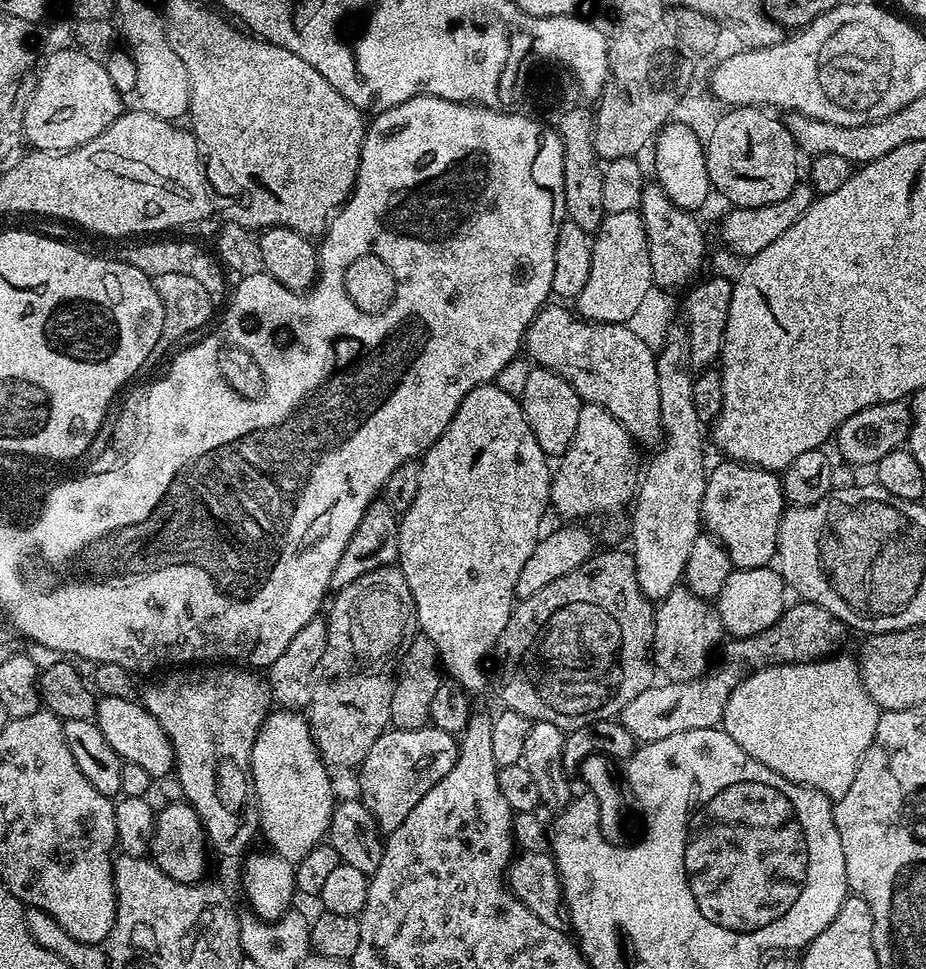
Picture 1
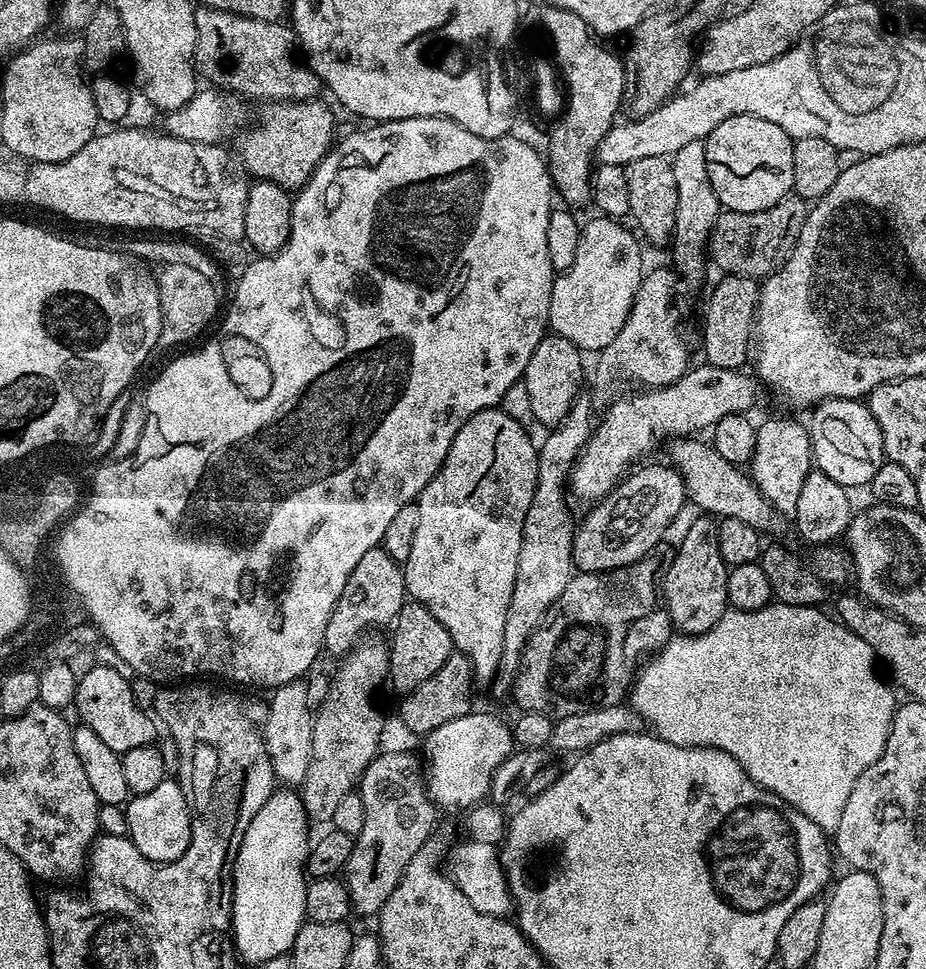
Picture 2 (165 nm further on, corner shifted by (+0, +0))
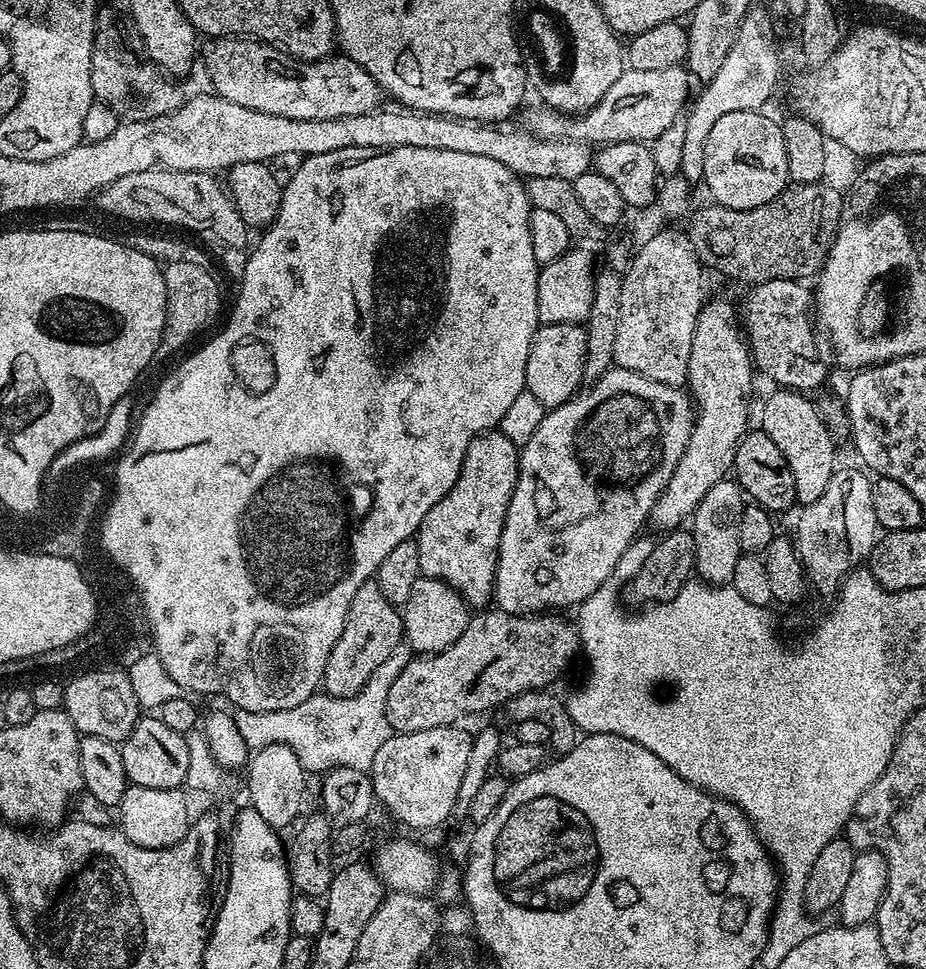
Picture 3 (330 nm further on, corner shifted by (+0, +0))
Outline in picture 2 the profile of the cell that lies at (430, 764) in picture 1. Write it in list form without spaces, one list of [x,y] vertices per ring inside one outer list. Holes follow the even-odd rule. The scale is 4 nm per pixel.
[[[384,750],[377,754],[370,766],[366,766],[360,778],[358,791],[362,798],[362,806],[366,806],[366,819],[362,821],[362,830],[354,837],[352,853],[342,873],[355,915],[375,917],[379,913],[386,898],[394,894],[394,886],[398,886],[406,866],[410,866],[410,858],[414,858],[414,854],[418,854],[418,850],[422,850],[424,843],[433,835],[432,827],[436,824],[438,808],[428,795],[426,776],[422,771],[421,761],[417,760],[408,752]]]

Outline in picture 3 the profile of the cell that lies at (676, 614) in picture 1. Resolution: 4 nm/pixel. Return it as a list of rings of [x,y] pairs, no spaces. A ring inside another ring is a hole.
[[[725,478],[719,480],[714,486],[710,486],[706,498],[698,502],[696,511],[692,513],[690,531],[694,538],[694,554],[696,555],[694,572],[703,583],[713,586],[731,585],[734,578],[734,565],[742,555],[738,542],[738,522],[745,503],[746,497],[740,485],[735,479]]]

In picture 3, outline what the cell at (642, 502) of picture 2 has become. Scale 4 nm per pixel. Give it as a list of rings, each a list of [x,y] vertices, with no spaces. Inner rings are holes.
[[[716,296],[705,299],[704,305],[700,307],[698,314],[698,322],[694,326],[694,342],[690,342],[690,362],[688,363],[688,382],[686,385],[687,391],[690,393],[690,399],[694,405],[694,419],[692,422],[692,433],[686,442],[686,450],[682,454],[682,458],[678,458],[678,466],[674,466],[674,474],[670,474],[670,482],[666,486],[666,490],[662,490],[662,494],[658,498],[658,502],[652,508],[650,517],[651,527],[664,528],[663,530],[676,530],[681,527],[680,524],[689,519],[692,513],[696,511],[698,502],[702,502],[702,498],[706,498],[706,493],[710,491],[710,486],[714,486],[719,480],[725,479],[732,472],[732,463],[736,457],[736,447],[740,445],[740,439],[745,432],[749,431],[748,424],[748,395],[752,392],[752,372],[754,376],[754,365],[752,363],[752,352],[748,349],[748,341],[742,331],[741,321],[738,319],[738,308],[731,304],[728,300],[723,300],[722,297]]]

